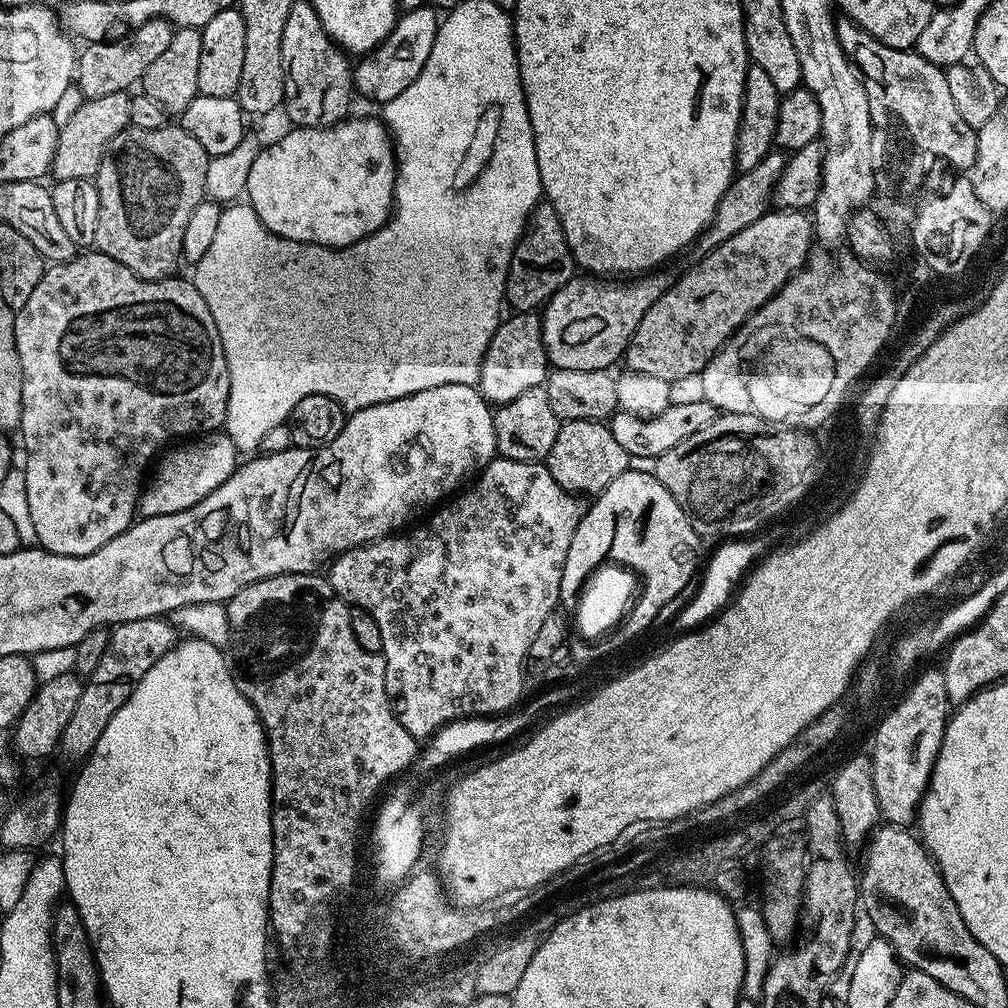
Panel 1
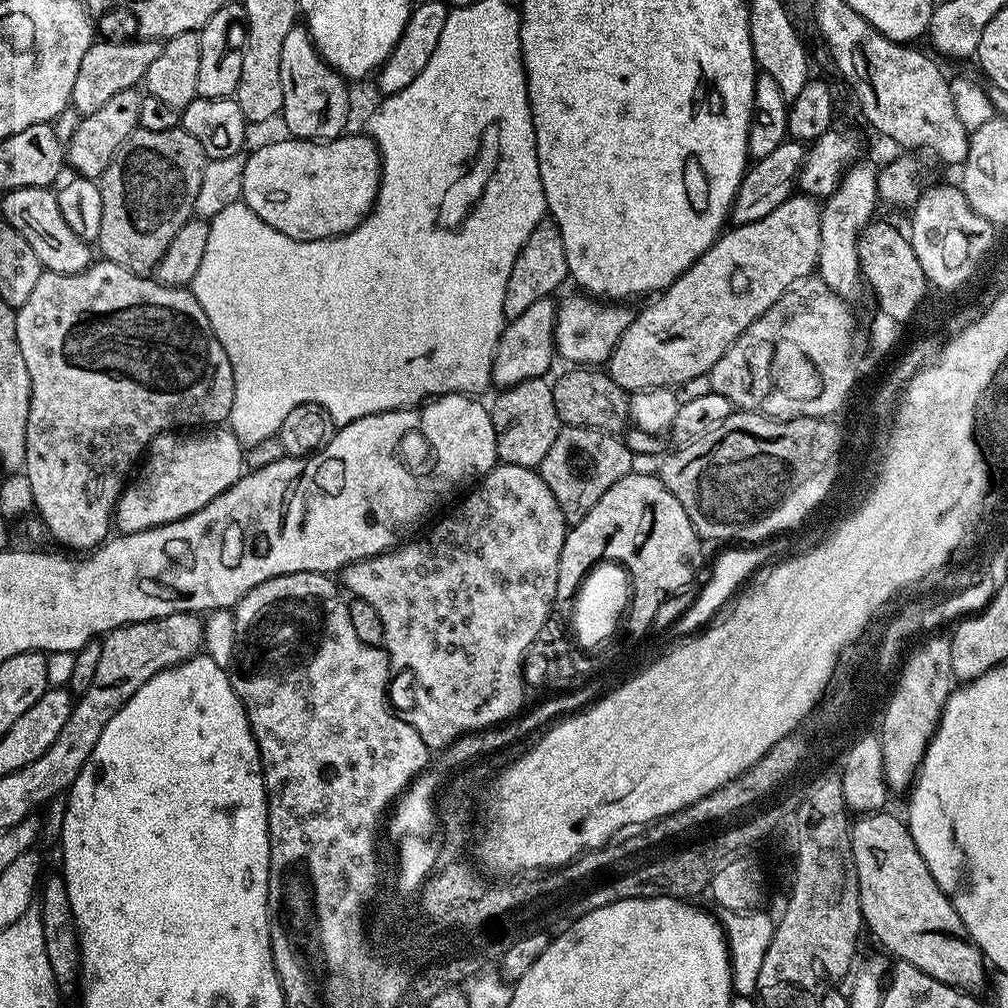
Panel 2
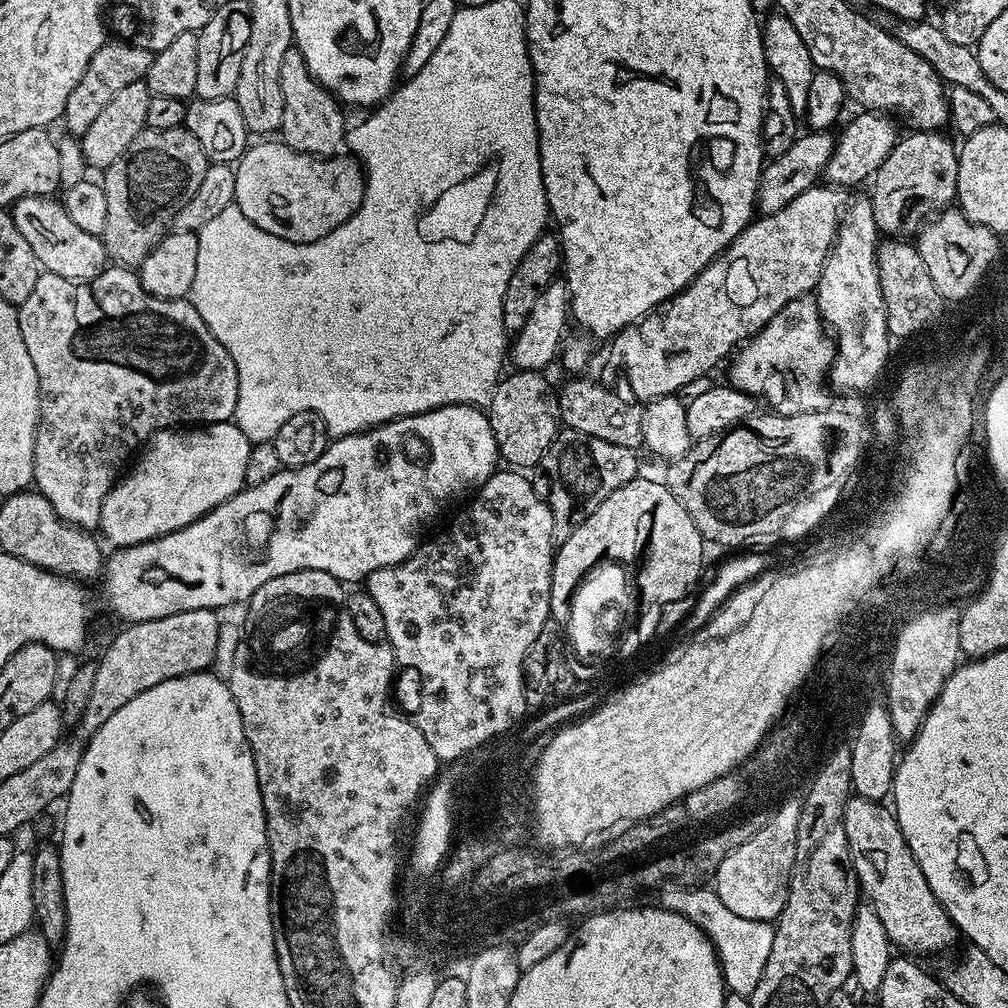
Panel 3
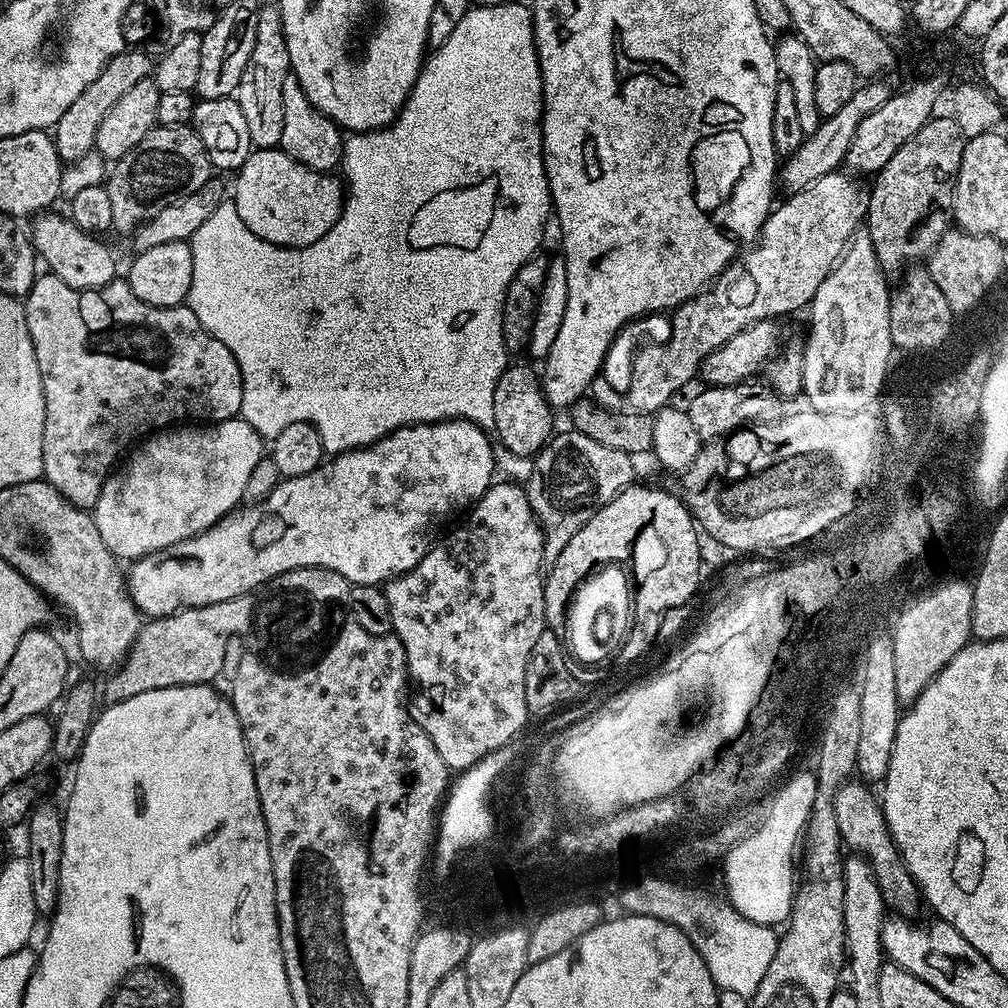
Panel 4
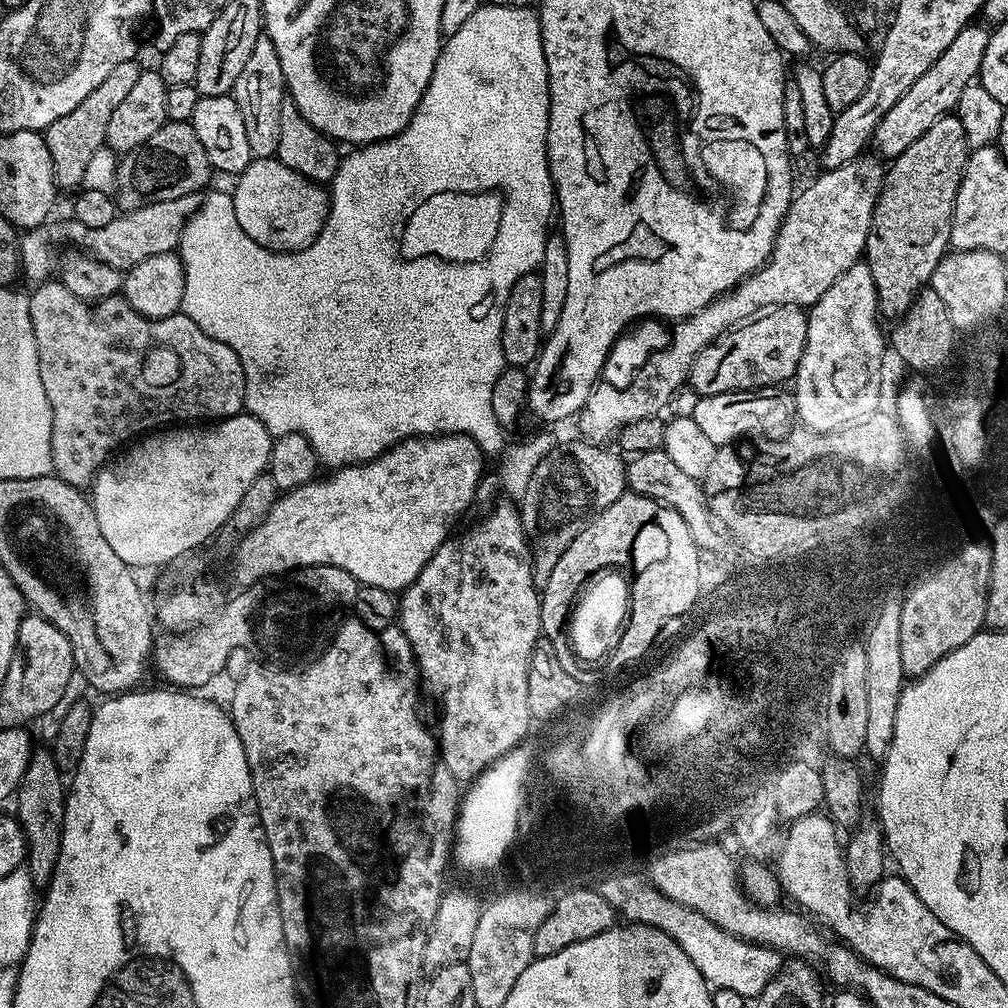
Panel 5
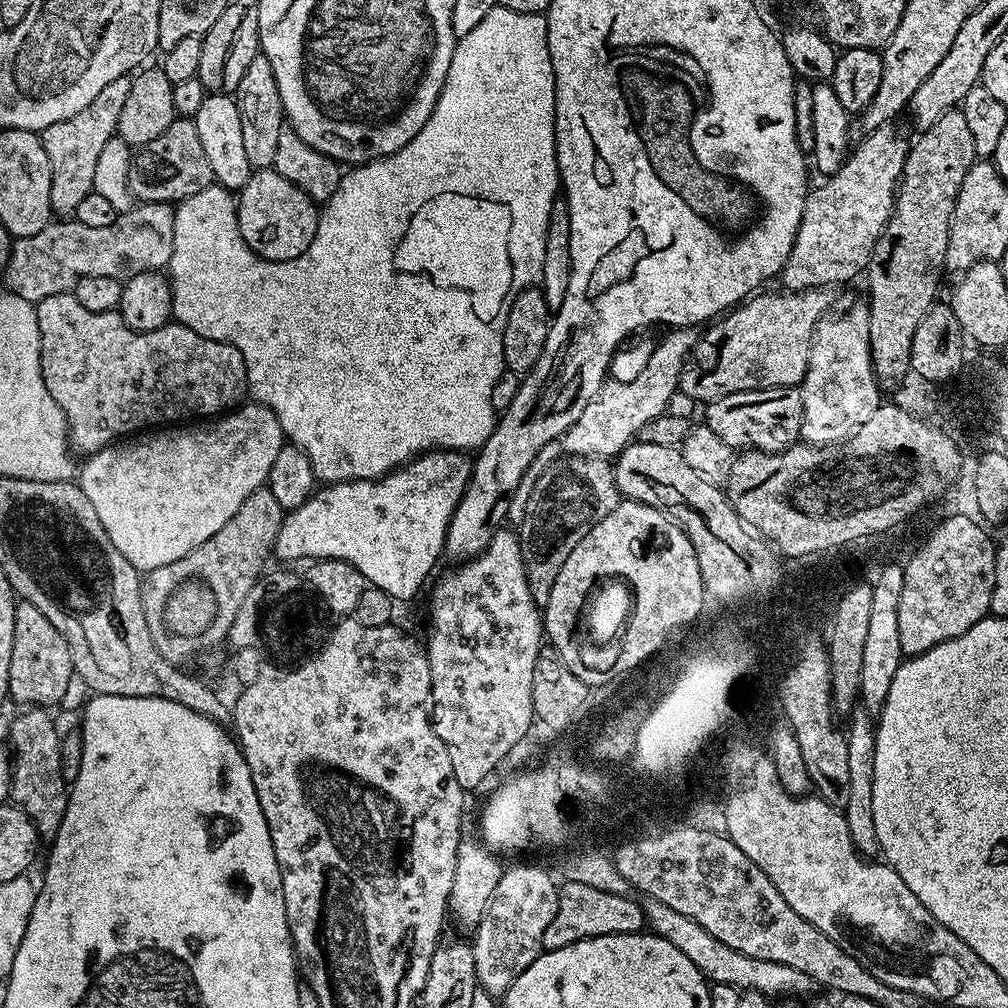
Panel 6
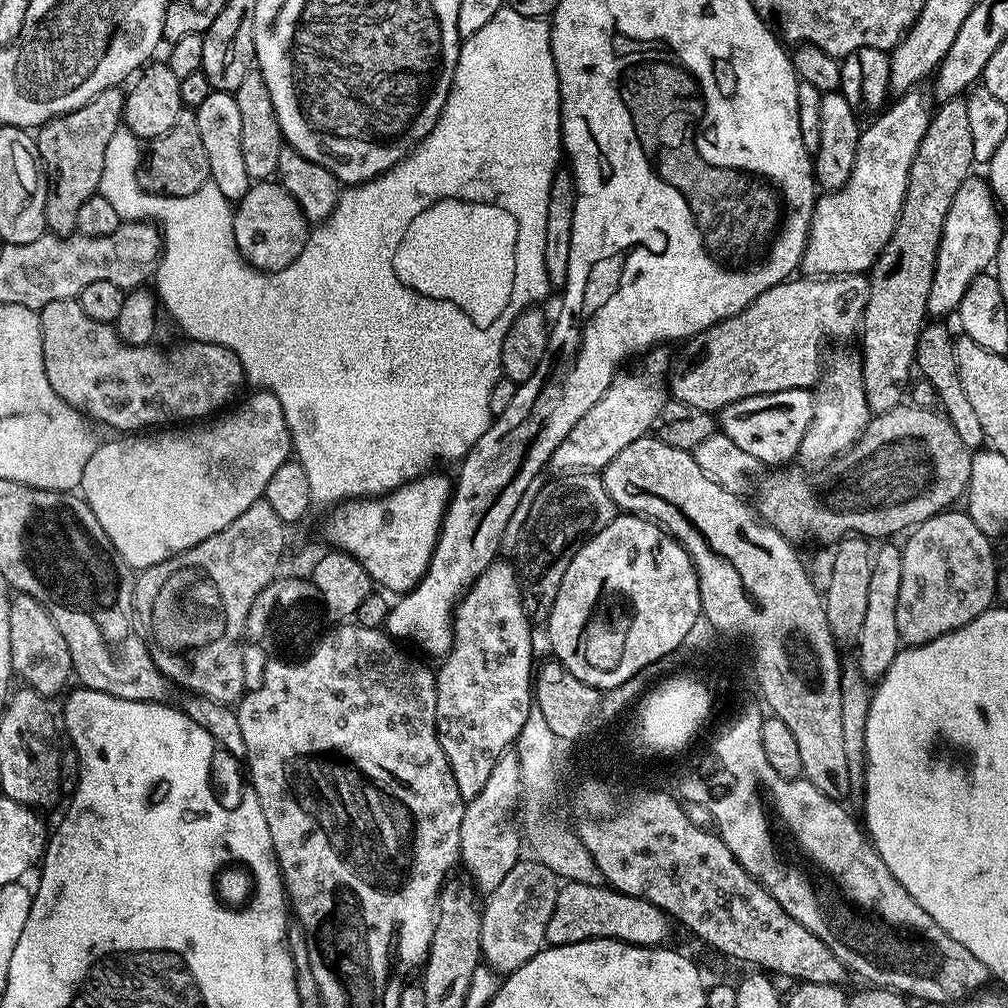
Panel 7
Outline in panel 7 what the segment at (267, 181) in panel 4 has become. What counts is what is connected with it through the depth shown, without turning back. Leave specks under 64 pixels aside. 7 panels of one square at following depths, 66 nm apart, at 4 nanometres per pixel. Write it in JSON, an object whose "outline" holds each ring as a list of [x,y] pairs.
{"outline":[[[256,182],[235,205],[232,229],[238,250],[248,263],[261,272],[277,272],[302,254],[310,235],[310,221],[302,214],[296,199],[279,182]]]}

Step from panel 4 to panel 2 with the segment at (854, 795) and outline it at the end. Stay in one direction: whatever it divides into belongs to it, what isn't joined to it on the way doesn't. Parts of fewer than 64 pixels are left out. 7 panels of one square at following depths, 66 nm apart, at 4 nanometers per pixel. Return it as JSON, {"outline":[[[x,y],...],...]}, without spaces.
{"outline":[[[888,811],[857,815],[850,824],[852,857],[858,870],[860,909],[867,931],[872,931],[880,939],[880,944],[889,952],[889,957],[896,956],[892,958],[910,966],[918,966],[922,974],[930,974],[930,978],[958,988],[961,992],[979,993],[979,988],[986,984],[984,956],[980,953],[979,946],[968,939],[966,926],[962,918],[958,918],[958,910],[954,910],[948,895],[940,889],[938,882],[934,882],[934,874],[930,874],[930,866],[926,866],[922,854],[918,854],[918,846],[914,846],[914,838],[908,833],[907,823]]]}

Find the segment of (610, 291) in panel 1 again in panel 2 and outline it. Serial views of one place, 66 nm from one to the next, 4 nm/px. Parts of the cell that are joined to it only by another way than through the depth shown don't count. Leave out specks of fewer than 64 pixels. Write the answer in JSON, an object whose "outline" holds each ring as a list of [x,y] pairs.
{"outline":[[[587,294],[560,300],[556,310],[555,351],[572,366],[600,366],[611,356],[618,338],[630,326],[634,312],[620,302],[605,302]]]}

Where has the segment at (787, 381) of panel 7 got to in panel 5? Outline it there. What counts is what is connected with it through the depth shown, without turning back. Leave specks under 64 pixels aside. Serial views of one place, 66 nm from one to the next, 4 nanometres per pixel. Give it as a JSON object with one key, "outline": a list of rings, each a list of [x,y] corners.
{"outline":[[[777,306],[761,311],[743,324],[737,324],[736,327],[723,332],[715,342],[701,350],[698,358],[694,358],[690,366],[686,382],[700,397],[783,385],[783,380],[791,381],[796,375],[806,346],[807,325],[808,318],[805,309],[802,308]]]}

